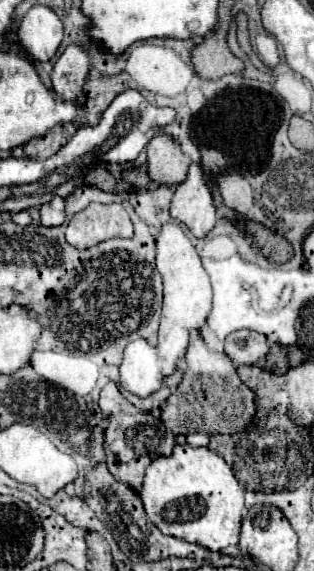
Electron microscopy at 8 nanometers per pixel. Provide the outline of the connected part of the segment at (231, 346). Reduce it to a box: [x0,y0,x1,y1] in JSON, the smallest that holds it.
[225,331,269,365]

